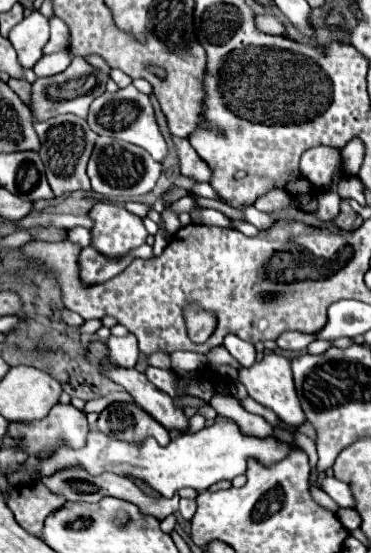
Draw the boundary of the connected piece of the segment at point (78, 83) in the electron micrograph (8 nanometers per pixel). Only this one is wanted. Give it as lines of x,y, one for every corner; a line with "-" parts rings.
74,57
70,67
58,75
38,79
32,85
32,105
30,111
36,121
44,121
62,113
74,113
78,117
88,115
88,107
98,97
98,69
92,67
84,57

